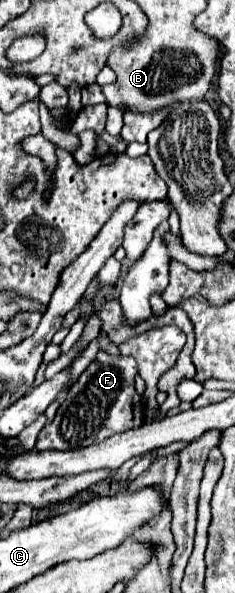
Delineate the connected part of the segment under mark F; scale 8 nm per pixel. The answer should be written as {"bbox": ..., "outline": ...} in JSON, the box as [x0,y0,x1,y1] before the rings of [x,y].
{"bbox":[35,352,145,450],"outline":[[[99,352],[99,356],[95,356],[95,360],[91,362],[91,366],[79,376],[79,380],[69,388],[67,392],[67,400],[59,406],[55,420],[45,424],[45,428],[41,430],[35,448],[37,450],[75,450],[75,448],[85,448],[91,444],[97,444],[117,432],[125,432],[131,428],[139,428],[145,422],[143,416],[143,406],[141,402],[135,402],[135,378],[137,374],[137,362],[133,362],[131,356],[111,356],[107,352]]]}

